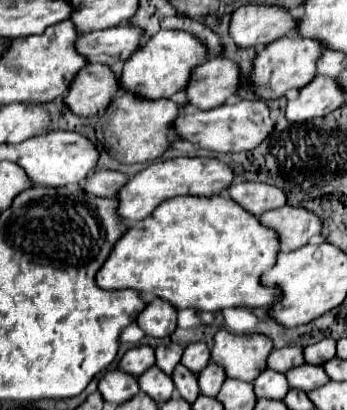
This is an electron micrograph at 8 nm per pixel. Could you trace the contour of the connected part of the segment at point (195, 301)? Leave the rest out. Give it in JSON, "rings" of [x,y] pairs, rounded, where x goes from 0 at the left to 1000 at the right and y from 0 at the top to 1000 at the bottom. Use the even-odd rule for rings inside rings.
{"rings":[[[654,476],[499,480],[470,490],[429,529],[378,549],[354,583],[331,593],[314,632],[280,666],[280,695],[291,705],[389,705],[441,715],[487,734],[504,754],[556,749],[573,759],[643,759],[654,749],[769,749],[781,734],[804,734],[804,700],[758,700],[746,695],[746,676],[781,656],[804,602],[798,568],[752,549],[746,529],[712,520]]]}

